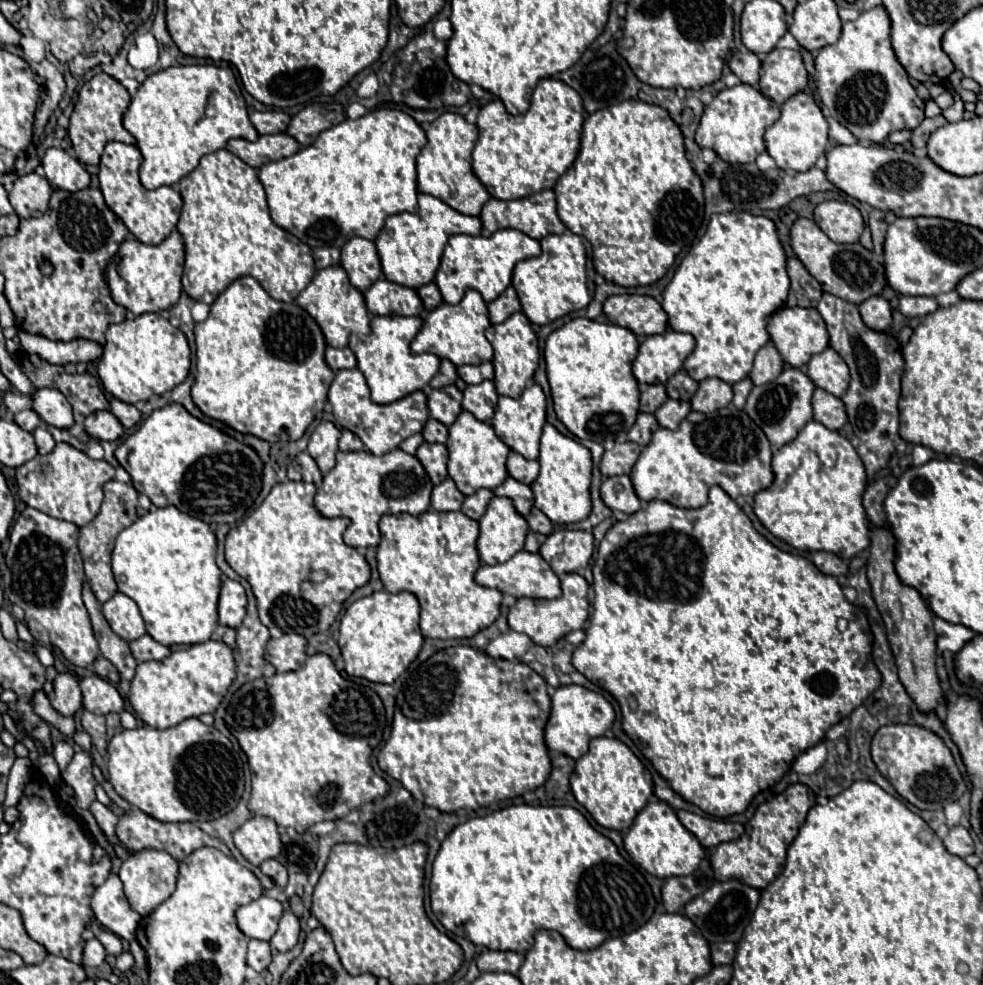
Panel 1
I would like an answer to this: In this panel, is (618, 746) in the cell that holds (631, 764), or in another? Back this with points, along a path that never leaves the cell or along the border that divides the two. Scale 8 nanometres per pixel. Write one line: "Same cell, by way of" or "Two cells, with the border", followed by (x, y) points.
Same cell, by way of (621, 757)

